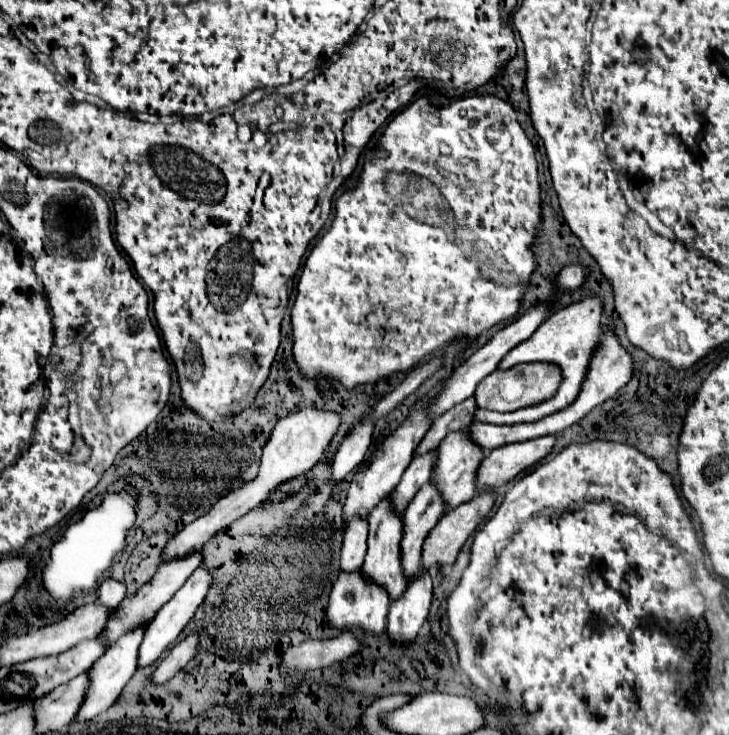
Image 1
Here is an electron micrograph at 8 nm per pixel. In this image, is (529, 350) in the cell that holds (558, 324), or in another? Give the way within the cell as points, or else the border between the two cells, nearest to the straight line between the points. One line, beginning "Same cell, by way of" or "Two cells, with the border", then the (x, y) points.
Same cell, by way of (544, 340)

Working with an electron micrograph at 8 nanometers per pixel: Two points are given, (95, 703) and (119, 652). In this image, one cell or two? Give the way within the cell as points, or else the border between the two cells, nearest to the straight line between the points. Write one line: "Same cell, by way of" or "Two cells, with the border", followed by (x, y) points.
Same cell, by way of (103, 677)

